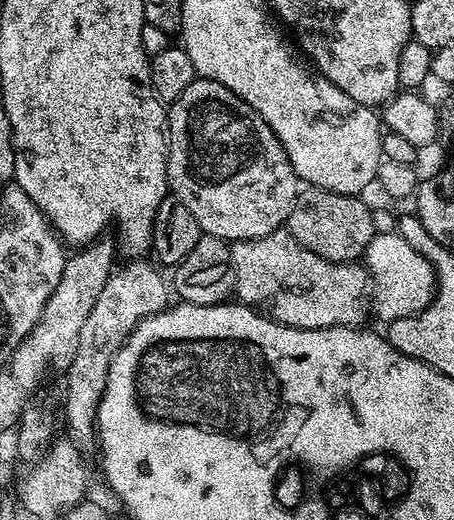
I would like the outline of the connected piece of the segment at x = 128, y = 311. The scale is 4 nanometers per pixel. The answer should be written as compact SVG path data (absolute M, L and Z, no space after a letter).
M130 260L122 265L111 273L108 284L104 284L100 292L100 300L92 304L92 312L88 312L88 320L84 320L84 328L80 328L76 356L72 364L64 371L66 422L70 425L69 433L75 439L95 437L98 405L106 387L108 368L116 352L126 341L126 335L133 332L142 319L150 314L159 314L168 305L168 299L166 299L168 282L167 279L166 282L162 279L163 271L157 265L149 266L146 260Z

